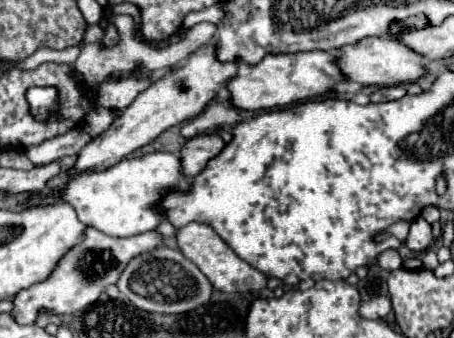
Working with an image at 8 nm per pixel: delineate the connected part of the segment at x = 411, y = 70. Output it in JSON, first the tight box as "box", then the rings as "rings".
{"box":[338,37,428,87],"rings":[[[366,37],[356,45],[348,45],[340,49],[338,65],[348,81],[358,81],[362,85],[390,87],[390,85],[406,85],[424,77],[428,71],[424,67],[424,57],[406,47],[402,41],[394,37]]]}

